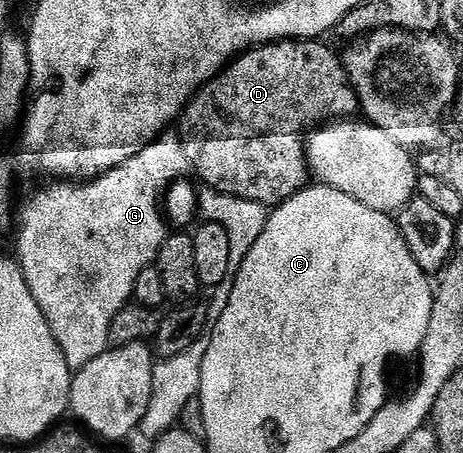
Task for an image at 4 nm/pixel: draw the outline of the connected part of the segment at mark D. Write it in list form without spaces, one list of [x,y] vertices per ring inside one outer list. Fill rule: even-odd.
[[[289,39],[257,45],[229,60],[223,70],[189,100],[178,118],[178,136],[191,172],[196,172],[207,188],[275,207],[309,184],[305,134],[325,123],[351,118],[360,108],[341,58],[324,43],[320,39]]]

